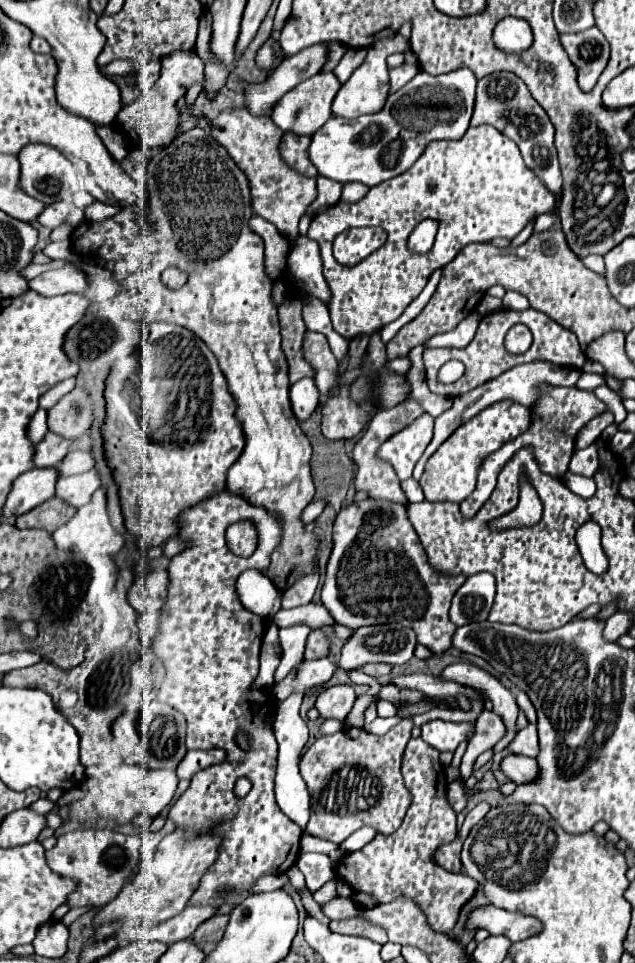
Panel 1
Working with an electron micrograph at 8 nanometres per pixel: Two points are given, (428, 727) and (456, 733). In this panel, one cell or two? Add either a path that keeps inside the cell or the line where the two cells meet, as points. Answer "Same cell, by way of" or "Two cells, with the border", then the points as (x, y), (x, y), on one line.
Same cell, by way of (429, 737)

